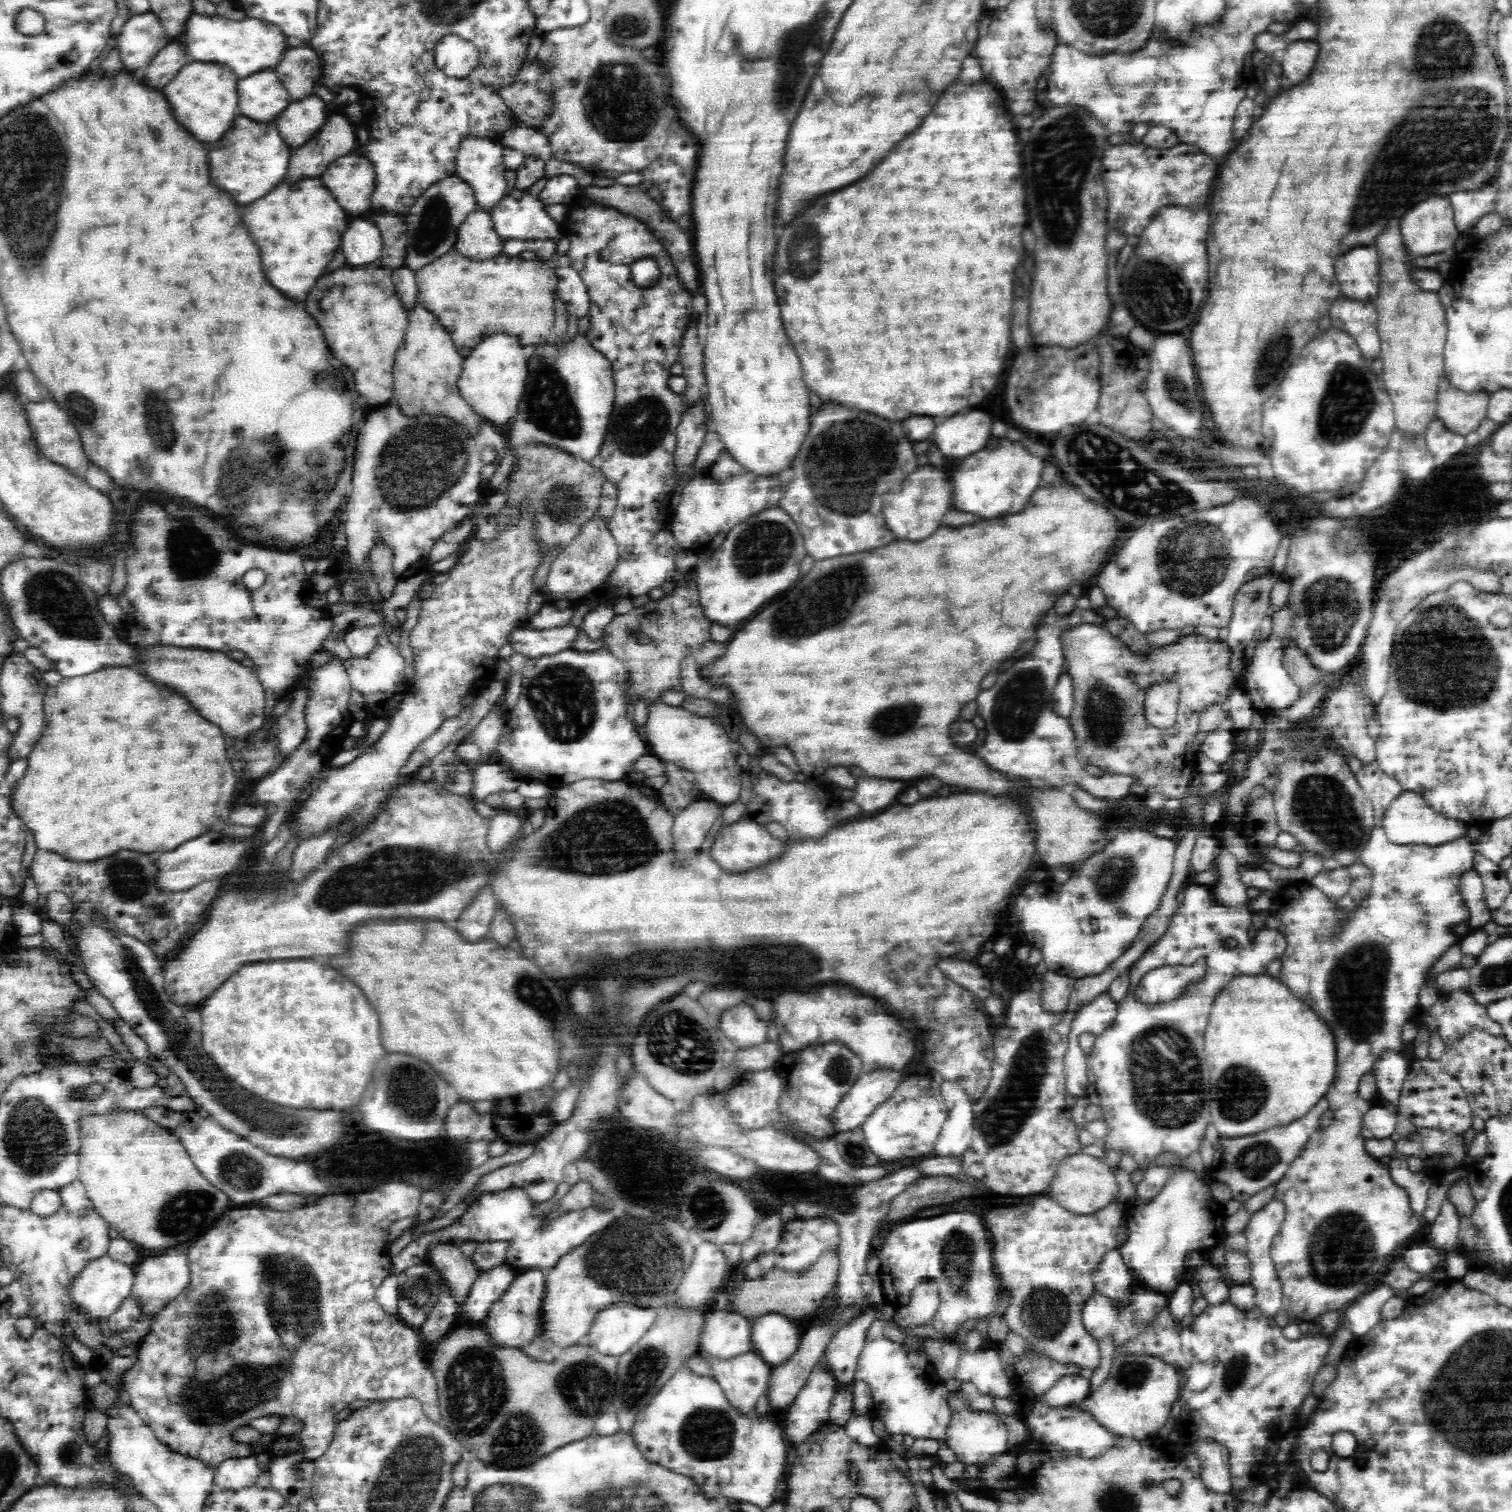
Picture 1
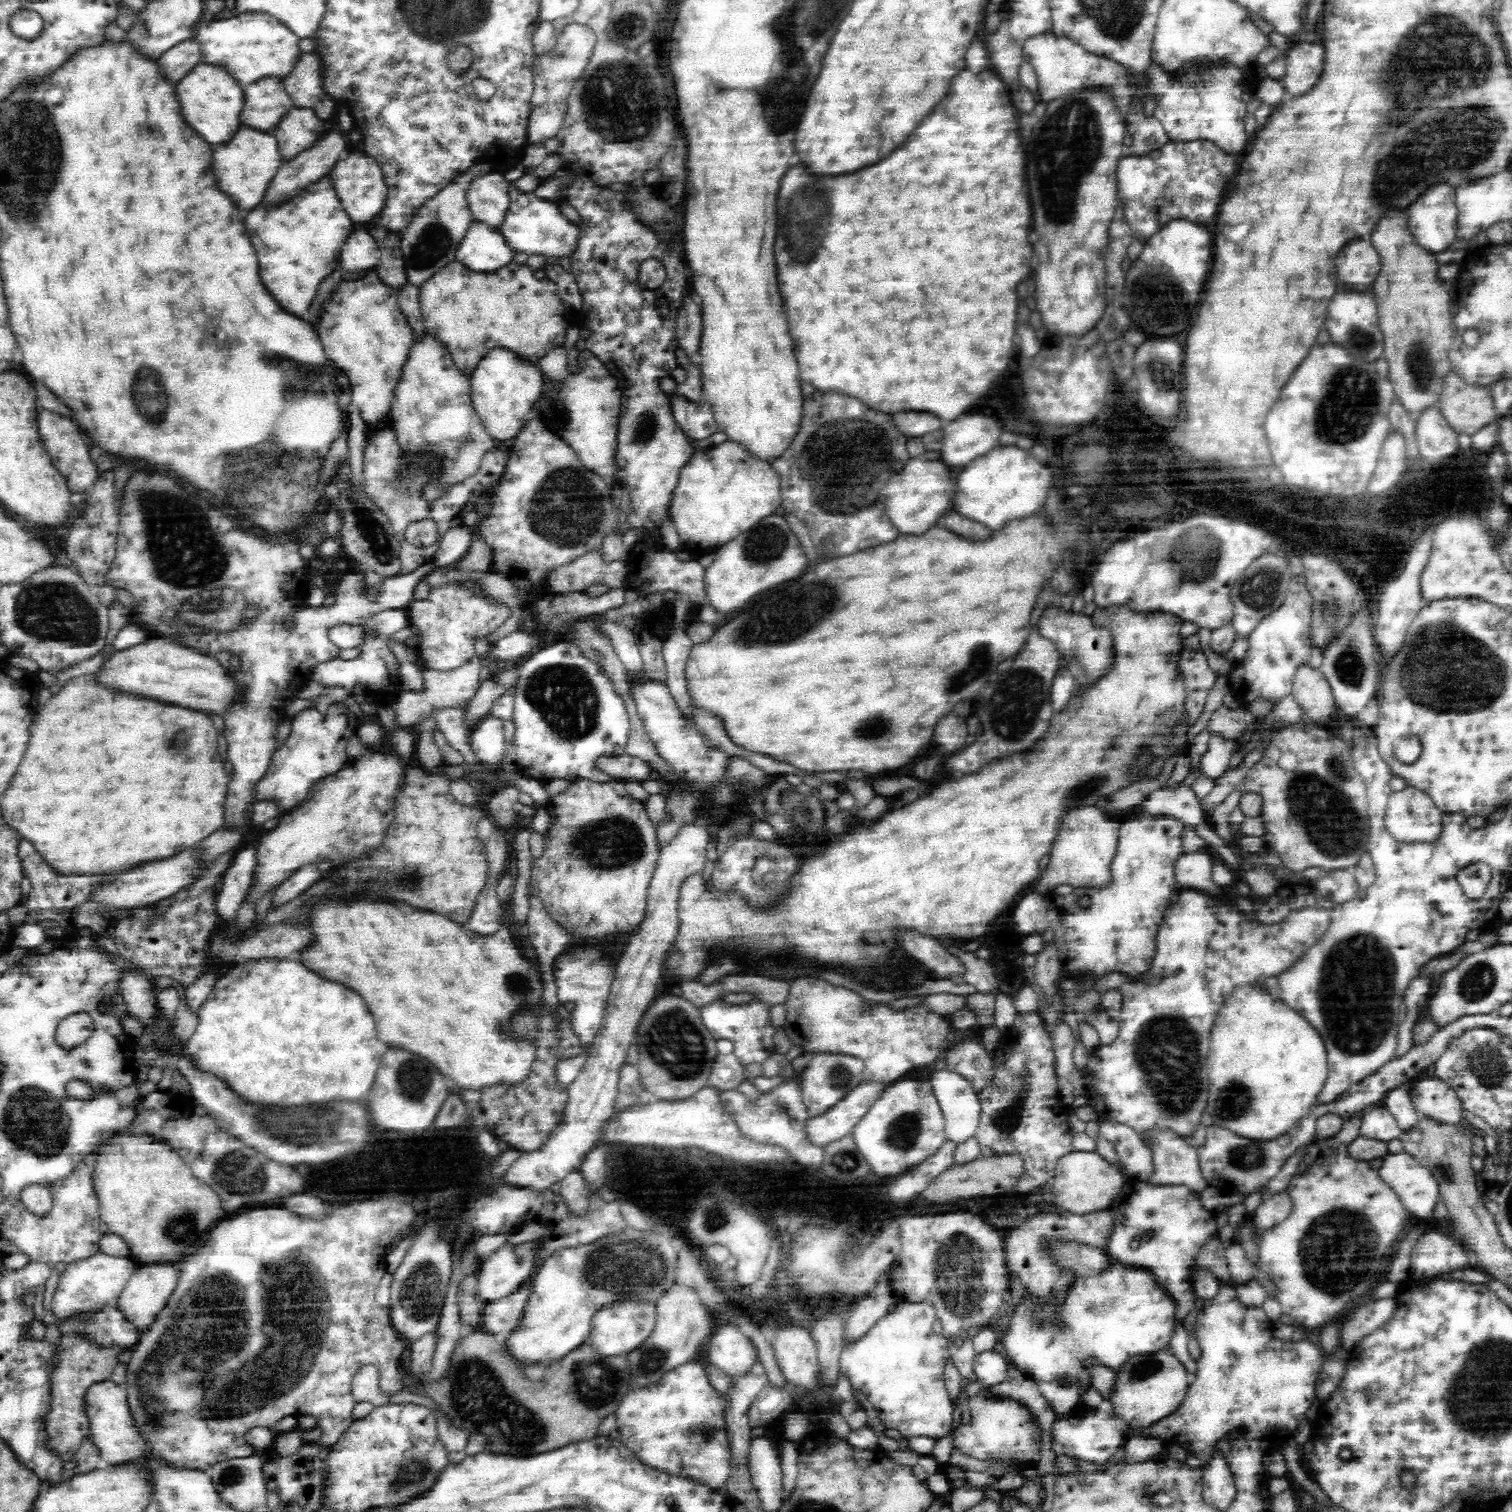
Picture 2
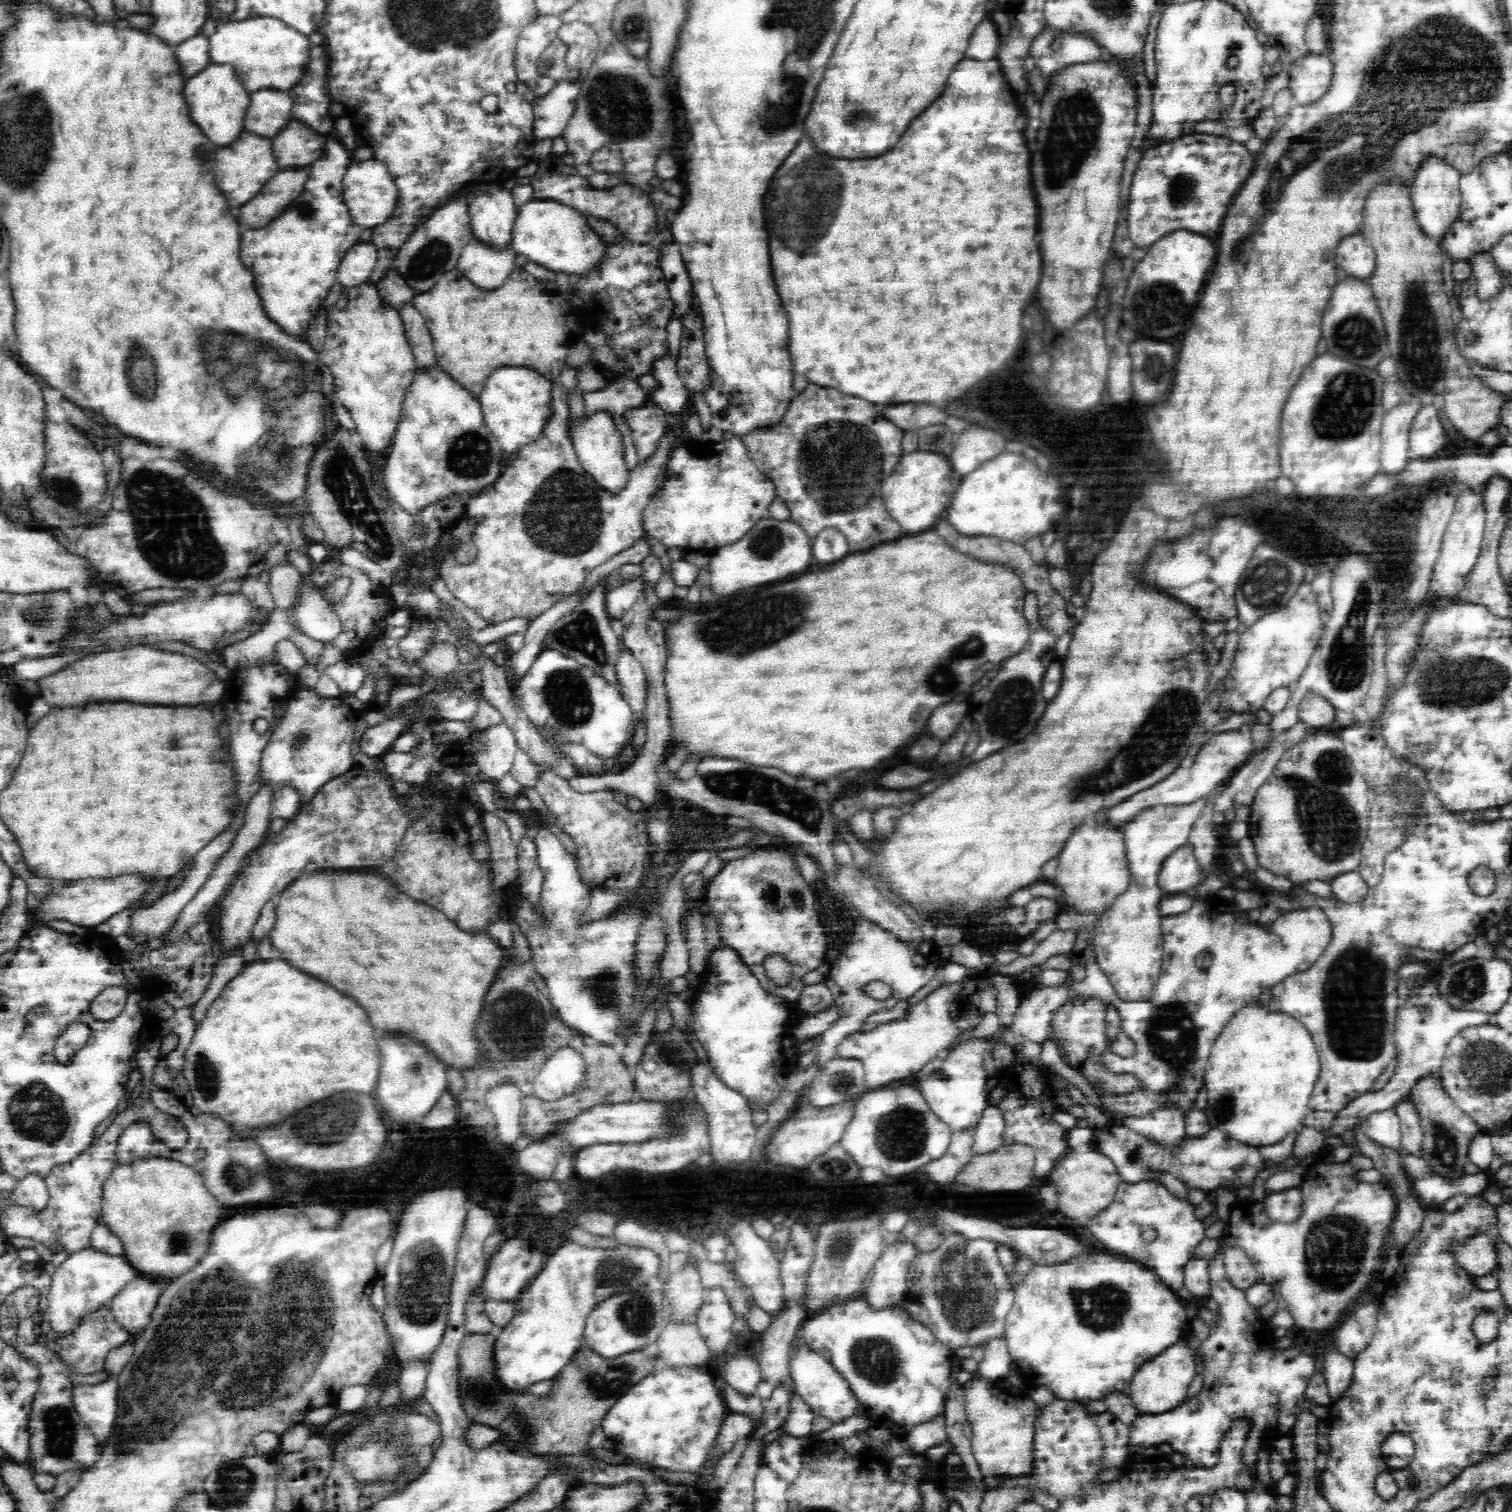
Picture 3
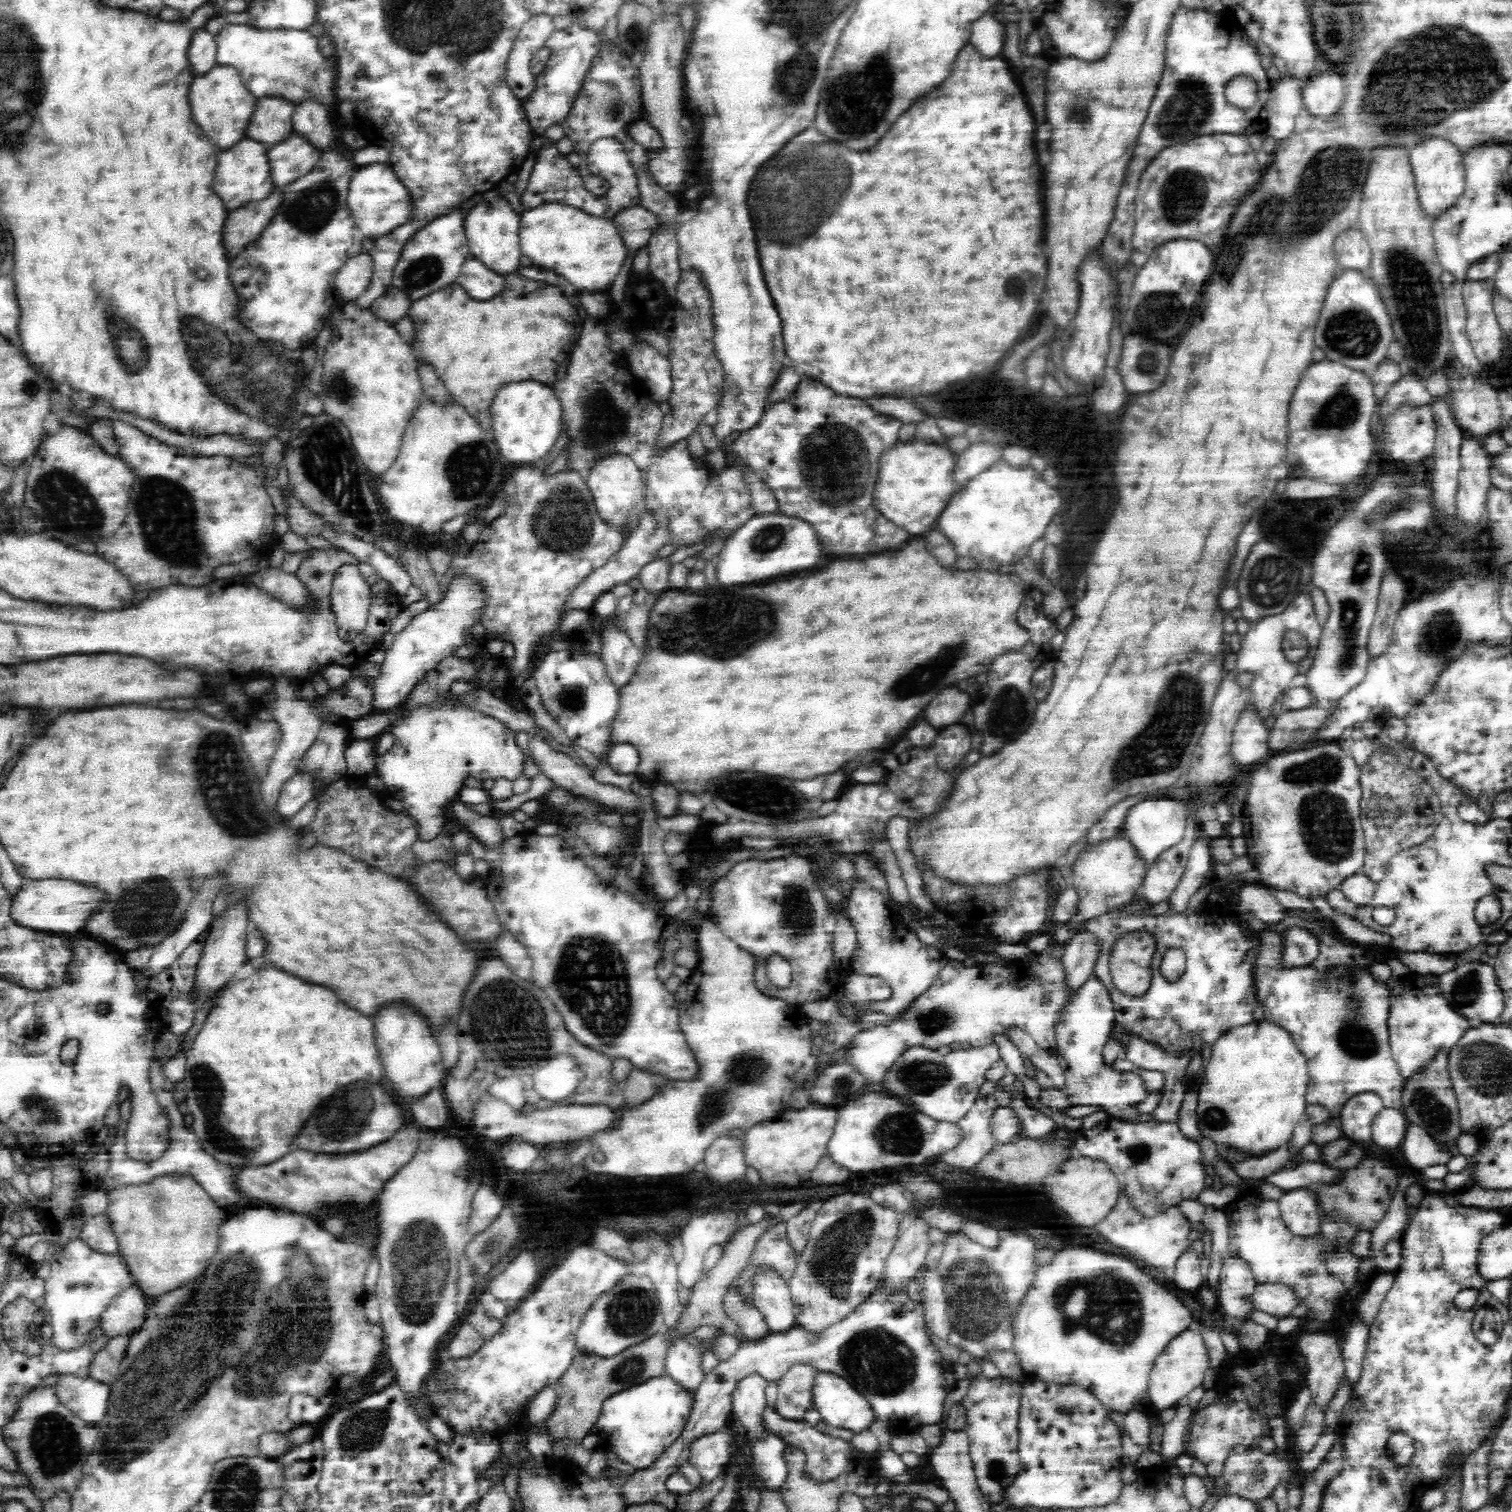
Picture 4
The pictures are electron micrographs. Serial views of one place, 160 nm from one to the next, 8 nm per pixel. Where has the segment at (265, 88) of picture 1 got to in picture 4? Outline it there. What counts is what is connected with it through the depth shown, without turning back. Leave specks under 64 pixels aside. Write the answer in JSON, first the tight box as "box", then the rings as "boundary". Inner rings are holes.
{"box":[246,97,295,148],"boundary":[[[280,97],[258,100],[246,138],[264,143],[268,148],[286,140],[293,133],[294,109],[295,105]]]}

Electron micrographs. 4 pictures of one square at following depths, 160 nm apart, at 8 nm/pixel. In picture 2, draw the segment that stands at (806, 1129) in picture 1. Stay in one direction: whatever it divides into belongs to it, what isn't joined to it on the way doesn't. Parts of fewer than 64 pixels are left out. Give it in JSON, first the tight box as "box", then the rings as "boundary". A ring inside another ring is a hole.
{"box":[797,1052,865,1118],"boundary":[[[814,1052],[810,1063],[797,1075],[802,1089],[803,1103],[807,1108],[807,1118],[821,1115],[831,1106],[840,1102],[853,1088],[864,1083],[865,1062],[855,1056],[842,1056],[842,1053]]]}

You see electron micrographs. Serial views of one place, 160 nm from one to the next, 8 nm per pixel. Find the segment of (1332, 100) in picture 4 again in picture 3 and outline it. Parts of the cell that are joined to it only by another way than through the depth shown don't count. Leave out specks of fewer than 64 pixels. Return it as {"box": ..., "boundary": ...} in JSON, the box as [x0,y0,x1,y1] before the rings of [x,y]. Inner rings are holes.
{"box":[1289,55,1332,104],"boundary":[[[1310,55],[1299,57],[1291,65],[1289,89],[1295,104],[1314,104],[1322,98],[1322,92],[1330,88],[1332,61],[1329,55]]]}

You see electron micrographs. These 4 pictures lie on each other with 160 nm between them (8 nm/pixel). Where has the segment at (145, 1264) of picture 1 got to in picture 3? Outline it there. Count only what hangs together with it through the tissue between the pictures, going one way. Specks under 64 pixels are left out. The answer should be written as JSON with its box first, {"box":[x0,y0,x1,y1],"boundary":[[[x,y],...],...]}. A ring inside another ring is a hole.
{"box":[108,1278,164,1334],"boundary":[[[156,1278],[130,1281],[108,1306],[114,1321],[130,1334],[141,1331],[150,1322],[164,1285]]]}

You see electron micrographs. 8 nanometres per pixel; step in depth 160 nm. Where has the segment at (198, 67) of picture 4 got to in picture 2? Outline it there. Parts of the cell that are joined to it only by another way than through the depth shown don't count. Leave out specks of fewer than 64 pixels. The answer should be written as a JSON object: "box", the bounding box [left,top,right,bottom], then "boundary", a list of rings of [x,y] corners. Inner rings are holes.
{"box":[158,38,201,82],"boundary":[[[196,38],[183,40],[169,48],[158,60],[166,80],[178,82],[190,68],[201,62],[201,48]]]}

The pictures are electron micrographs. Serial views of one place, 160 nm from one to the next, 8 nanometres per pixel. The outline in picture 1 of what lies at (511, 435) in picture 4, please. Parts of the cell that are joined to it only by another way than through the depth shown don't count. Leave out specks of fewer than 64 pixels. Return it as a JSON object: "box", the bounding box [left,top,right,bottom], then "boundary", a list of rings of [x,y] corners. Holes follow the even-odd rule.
{"box":[458,334,527,428],"boundary":[[[494,334],[475,345],[474,352],[463,360],[463,369],[458,379],[462,399],[482,419],[490,421],[496,428],[510,427],[522,401],[527,386],[526,356],[518,338],[506,334]]]}

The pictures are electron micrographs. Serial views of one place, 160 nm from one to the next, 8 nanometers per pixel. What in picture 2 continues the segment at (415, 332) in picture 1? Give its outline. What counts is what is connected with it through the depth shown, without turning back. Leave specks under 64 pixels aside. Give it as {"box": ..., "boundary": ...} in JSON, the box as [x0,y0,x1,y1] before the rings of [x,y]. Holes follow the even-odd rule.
{"box":[389,333,496,501],"boundary":[[[426,333],[415,341],[393,397],[389,418],[402,450],[413,455],[428,453],[444,461],[440,474],[424,488],[427,501],[441,497],[447,486],[466,480],[466,476],[474,476],[496,442],[475,411],[471,400],[471,380],[456,368],[450,353],[437,337]]]}

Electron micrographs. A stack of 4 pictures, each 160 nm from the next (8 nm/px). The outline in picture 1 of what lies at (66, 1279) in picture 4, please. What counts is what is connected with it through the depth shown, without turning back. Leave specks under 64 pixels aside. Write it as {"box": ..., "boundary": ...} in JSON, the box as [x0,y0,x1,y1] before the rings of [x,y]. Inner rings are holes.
{"box":[69,1256,134,1322],"boundary":[[[102,1256],[92,1260],[75,1277],[69,1286],[69,1296],[73,1298],[73,1304],[82,1308],[92,1322],[98,1318],[106,1318],[117,1312],[118,1306],[131,1296],[134,1280],[134,1267],[120,1263],[110,1256]]]}

